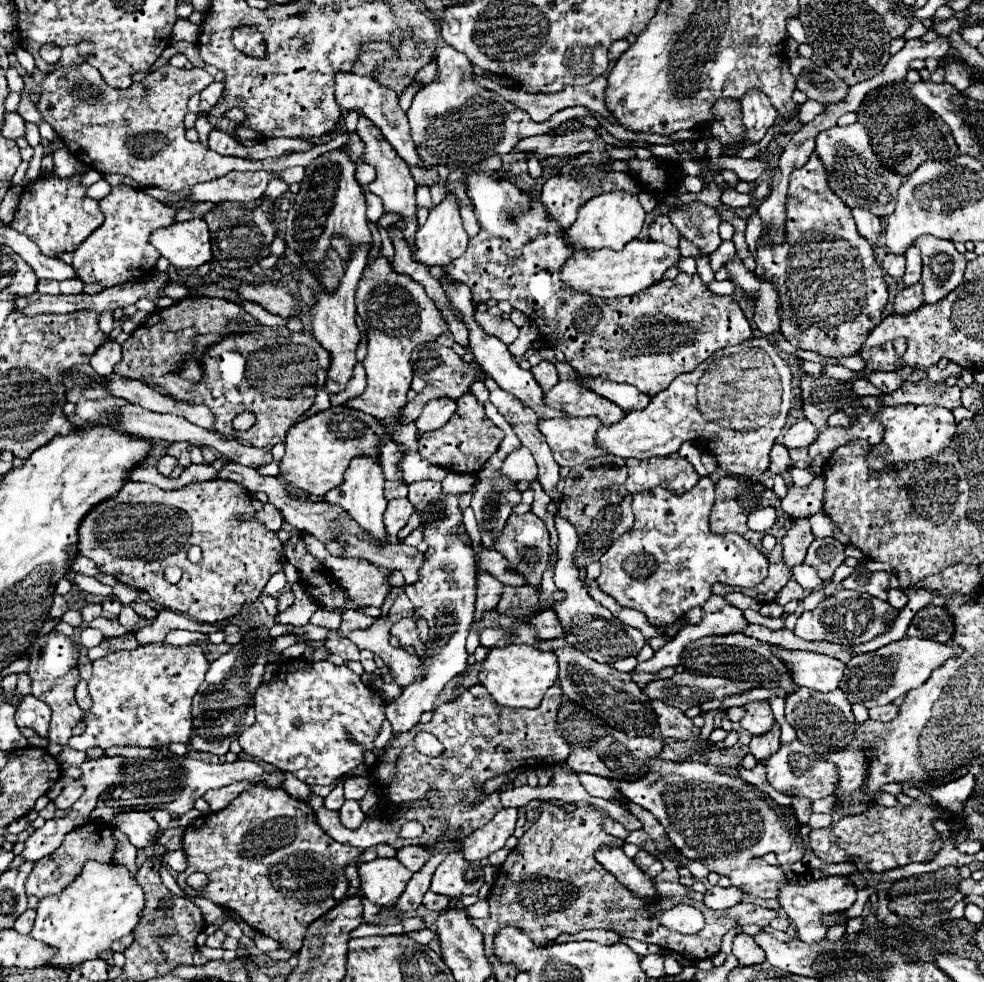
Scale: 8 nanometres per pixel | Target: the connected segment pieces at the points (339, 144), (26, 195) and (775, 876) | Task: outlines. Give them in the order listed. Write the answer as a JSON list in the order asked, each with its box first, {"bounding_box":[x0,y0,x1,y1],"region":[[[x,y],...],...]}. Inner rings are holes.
[{"bounding_box":[37,62,348,192],"region":[[[83,62],[75,68],[59,68],[59,70],[53,70],[51,74],[47,74],[41,82],[41,100],[39,100],[37,108],[43,114],[43,120],[49,122],[51,128],[57,132],[57,136],[65,142],[69,152],[77,160],[87,164],[89,168],[93,168],[101,174],[131,176],[139,184],[157,186],[157,188],[167,190],[167,192],[179,192],[187,186],[195,186],[199,182],[207,182],[207,180],[225,176],[231,170],[281,172],[281,170],[287,170],[291,166],[305,168],[313,158],[337,148],[343,148],[347,144],[348,136],[343,133],[327,143],[313,146],[307,152],[291,152],[291,154],[283,154],[279,158],[267,158],[267,160],[255,162],[255,160],[245,160],[245,158],[235,158],[235,156],[221,156],[199,142],[189,142],[185,138],[185,128],[183,128],[183,116],[187,114],[187,102],[193,94],[201,92],[211,82],[213,82],[213,76],[209,72],[205,72],[203,68],[185,70],[185,68],[175,68],[175,66],[167,64],[167,66],[161,66],[161,68],[153,70],[151,74],[147,74],[141,82],[133,82],[129,88],[117,90],[117,88],[111,88],[103,80],[103,76],[99,74],[97,68]]]},{"bounding_box":[9,172,105,256],"region":[[[43,172],[35,182],[25,186],[15,210],[15,218],[9,226],[27,234],[47,256],[57,256],[55,250],[75,250],[97,226],[103,224],[105,218],[99,202],[87,196],[87,188],[81,184],[81,176],[83,174],[59,178],[53,172]]]},{"bounding_box":[611,758,803,898],"region":[[[655,758],[649,762],[649,772],[633,782],[611,782],[615,784],[623,796],[627,796],[637,806],[649,810],[655,818],[659,818],[659,824],[665,828],[671,844],[689,860],[701,860],[703,866],[709,868],[709,872],[727,876],[731,884],[745,894],[751,894],[755,898],[775,898],[779,884],[785,884],[783,868],[801,862],[803,860],[803,848],[795,842],[793,830],[787,826],[787,822],[781,816],[795,816],[791,806],[781,806],[783,814],[777,814],[773,806],[769,806],[755,790],[749,786],[743,778],[729,776],[721,772],[713,764],[705,762],[667,762],[661,758]],[[767,854],[775,854],[777,866],[771,866],[765,862]]]}]

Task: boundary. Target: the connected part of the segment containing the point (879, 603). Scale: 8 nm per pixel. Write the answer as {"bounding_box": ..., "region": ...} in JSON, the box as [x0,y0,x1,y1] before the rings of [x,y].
{"bounding_box":[795,590,899,646],"region":[[[839,590],[821,602],[815,610],[803,612],[795,624],[795,636],[803,640],[825,640],[843,646],[857,646],[887,632],[891,618],[899,614],[887,602],[855,590]]]}

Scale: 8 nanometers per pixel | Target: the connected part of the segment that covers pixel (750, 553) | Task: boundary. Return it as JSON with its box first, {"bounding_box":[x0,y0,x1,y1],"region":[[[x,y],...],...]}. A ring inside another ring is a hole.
{"bounding_box":[597,478,767,626],"region":[[[701,478],[691,490],[683,494],[675,494],[663,486],[651,488],[647,492],[639,492],[633,496],[633,514],[635,524],[629,532],[617,538],[611,548],[601,558],[601,576],[597,580],[599,588],[613,596],[621,606],[635,608],[643,612],[653,626],[671,626],[677,622],[689,608],[703,606],[703,598],[711,596],[711,586],[715,582],[723,582],[729,586],[753,588],[767,576],[767,556],[757,550],[751,542],[747,542],[739,534],[713,534],[709,530],[709,512],[715,502],[713,482],[709,478]]]}

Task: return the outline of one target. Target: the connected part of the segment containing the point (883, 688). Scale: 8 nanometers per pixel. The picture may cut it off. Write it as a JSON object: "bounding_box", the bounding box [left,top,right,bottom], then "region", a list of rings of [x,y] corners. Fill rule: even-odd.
{"bounding_box":[839,636,961,708],"region":[[[905,636],[899,642],[891,642],[875,652],[853,656],[845,666],[845,674],[843,680],[839,682],[839,688],[847,694],[847,700],[851,704],[863,704],[865,708],[891,704],[897,698],[903,698],[909,690],[919,688],[935,670],[935,666],[959,654],[961,654],[959,646]]]}

